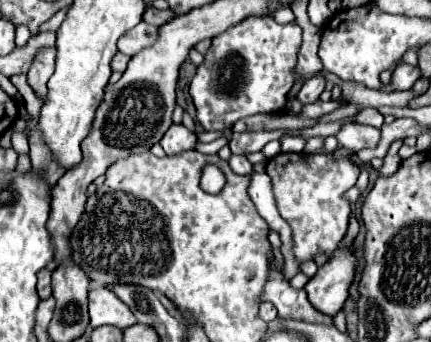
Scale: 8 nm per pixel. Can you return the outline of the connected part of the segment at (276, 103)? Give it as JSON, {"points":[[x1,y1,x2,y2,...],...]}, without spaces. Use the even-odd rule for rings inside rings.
{"points":[[252,16,240,24,228,28,226,32,214,36,212,46,208,48,204,62,198,66,192,82,190,94,196,106,196,120,204,130,224,130,232,128,236,120,260,112,284,112,288,92,294,84,292,70,296,66,296,54,302,44,302,28,296,22,278,24,270,16]]}

